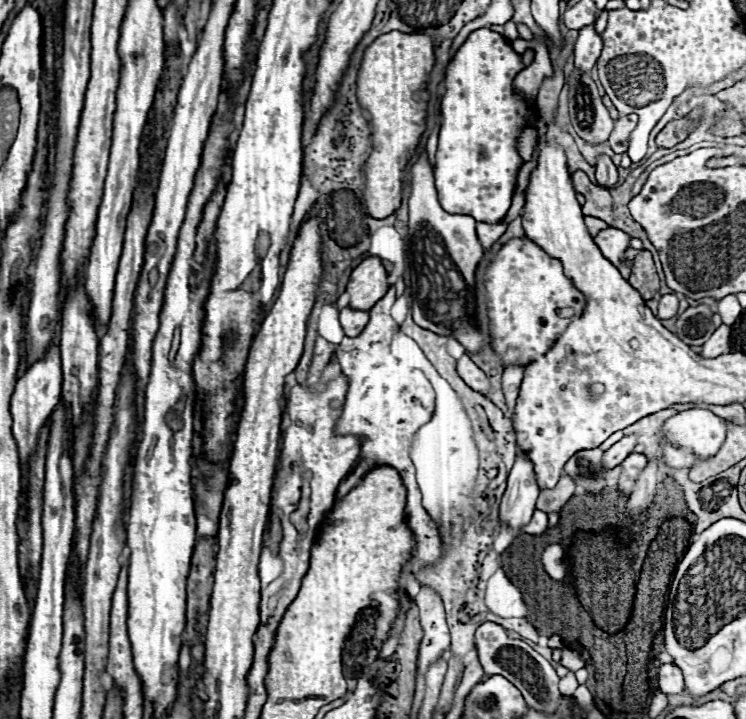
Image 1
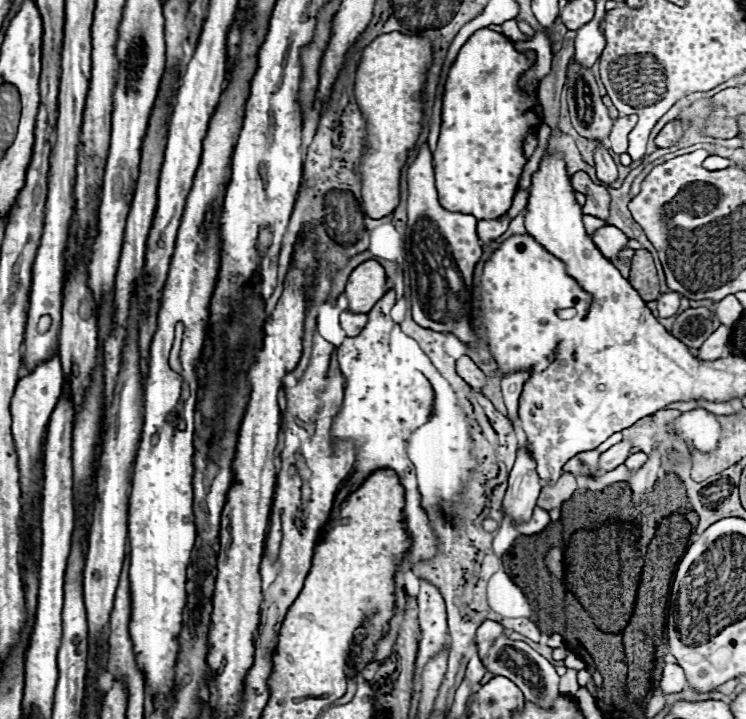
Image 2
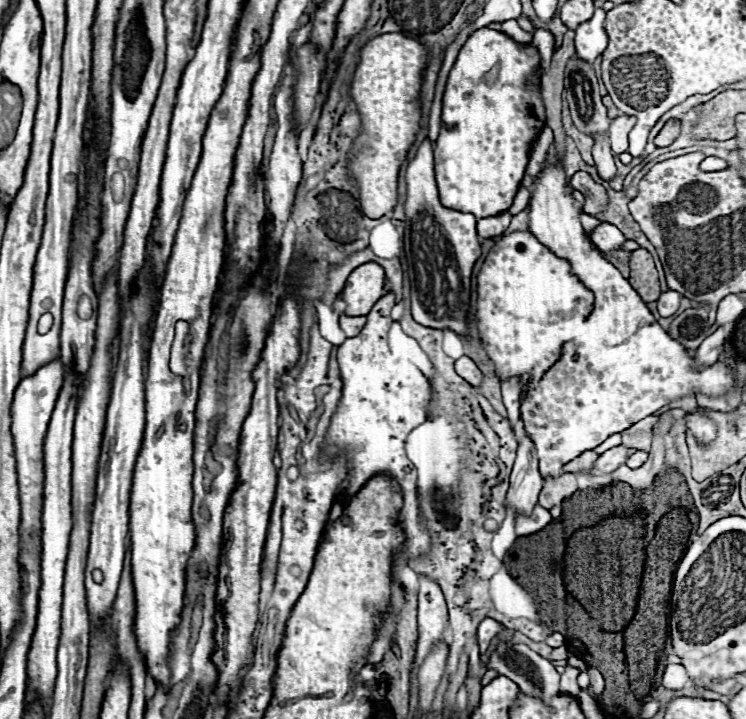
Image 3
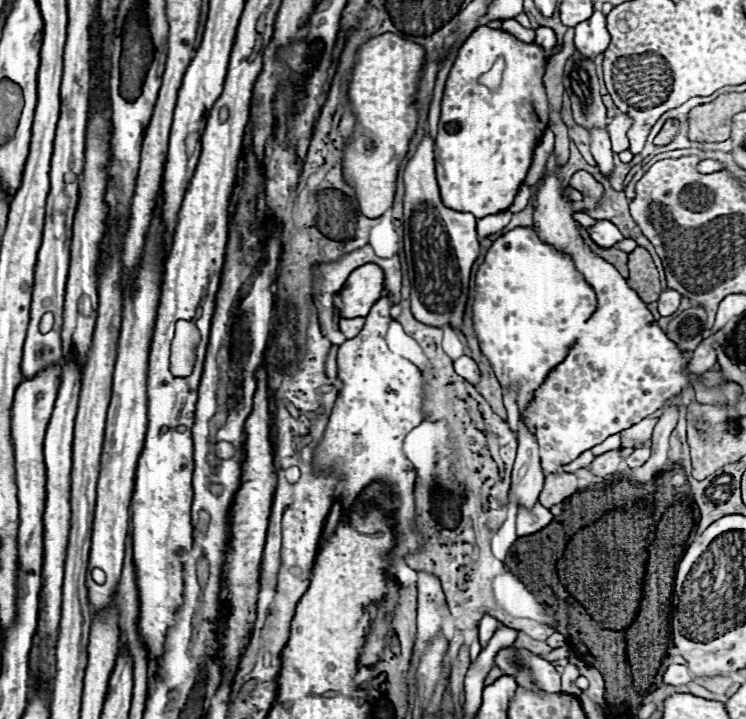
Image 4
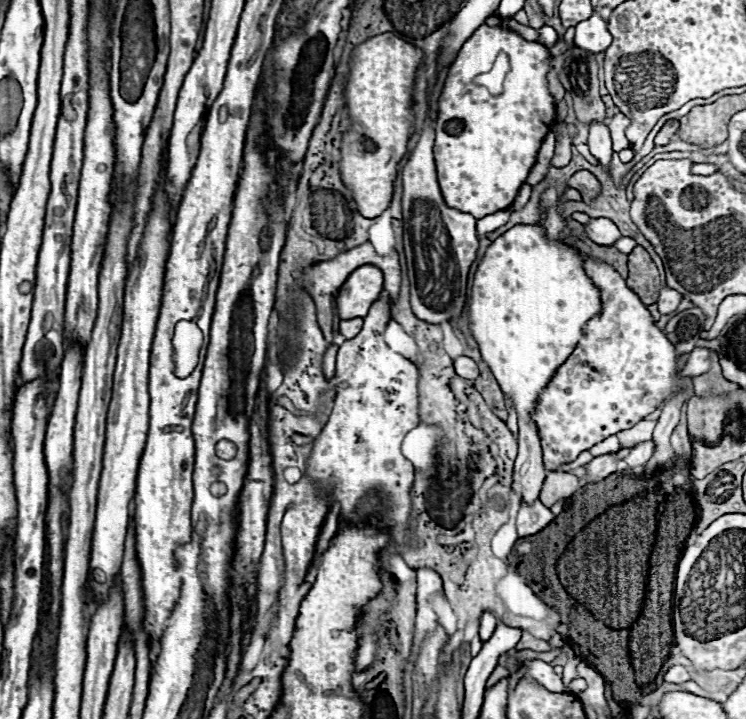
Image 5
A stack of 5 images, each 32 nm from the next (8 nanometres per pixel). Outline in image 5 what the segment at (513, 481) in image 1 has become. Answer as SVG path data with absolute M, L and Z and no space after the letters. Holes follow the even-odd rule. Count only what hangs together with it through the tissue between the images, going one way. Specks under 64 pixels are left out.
M518 224L508 232L504 232L486 248L482 262L478 264L472 282L468 322L472 338L480 348L482 360L488 364L502 392L512 400L518 414L520 434L518 434L518 458L514 464L514 482L522 484L520 488L522 502L530 504L538 500L546 476L538 426L532 420L540 394L554 378L556 370L568 360L570 352L574 352L578 340L582 340L582 326L600 312L602 312L600 290L590 280L590 276L586 276L580 254L574 248L566 248L566 244L550 240L544 228L538 224Z

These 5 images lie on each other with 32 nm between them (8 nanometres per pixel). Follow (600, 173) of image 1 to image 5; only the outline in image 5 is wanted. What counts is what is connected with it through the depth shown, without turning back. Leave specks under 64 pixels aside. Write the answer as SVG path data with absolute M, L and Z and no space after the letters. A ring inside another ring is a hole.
M604 122L590 124L588 146L590 146L590 152L598 158L598 162L604 168L610 168L610 160L612 160L614 150L612 150L612 142L610 142L610 130Z

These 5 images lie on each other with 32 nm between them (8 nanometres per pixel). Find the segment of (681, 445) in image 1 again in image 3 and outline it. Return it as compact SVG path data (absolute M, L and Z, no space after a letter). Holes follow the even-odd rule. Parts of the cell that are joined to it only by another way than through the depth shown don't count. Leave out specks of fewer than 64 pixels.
M686 414L684 424L700 442L712 442L716 438L714 422L704 414Z

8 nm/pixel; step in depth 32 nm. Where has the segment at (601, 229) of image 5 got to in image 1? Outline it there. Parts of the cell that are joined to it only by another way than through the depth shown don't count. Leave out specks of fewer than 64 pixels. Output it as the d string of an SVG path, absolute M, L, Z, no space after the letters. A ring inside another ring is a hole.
M604 228L594 236L594 242L598 244L598 248L602 250L602 254L614 264L618 266L622 260L624 250L628 250L630 244L630 236L618 228Z

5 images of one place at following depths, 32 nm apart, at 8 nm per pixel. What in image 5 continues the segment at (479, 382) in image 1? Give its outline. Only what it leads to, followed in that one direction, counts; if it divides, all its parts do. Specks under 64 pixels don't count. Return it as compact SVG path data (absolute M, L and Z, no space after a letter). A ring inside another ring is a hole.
M458 356L454 360L454 368L456 368L456 374L462 376L462 378L466 378L466 380L476 380L478 378L478 366L468 356Z

